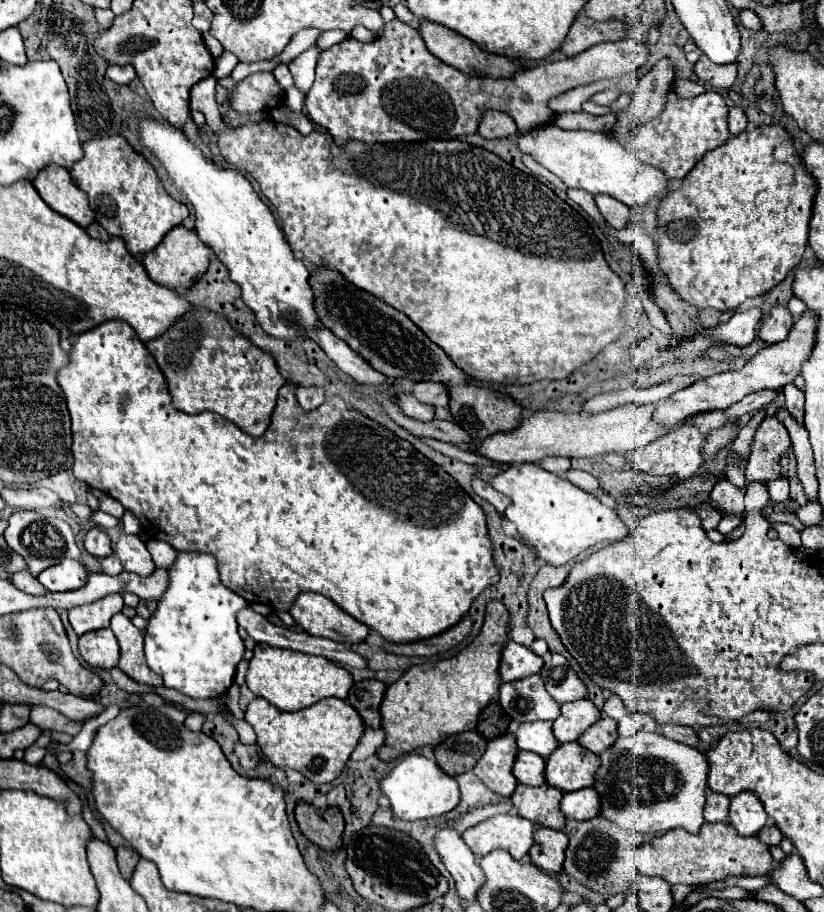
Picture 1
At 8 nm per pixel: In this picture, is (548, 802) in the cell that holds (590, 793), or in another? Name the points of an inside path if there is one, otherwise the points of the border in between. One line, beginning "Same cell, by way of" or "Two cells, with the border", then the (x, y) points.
Two cells, with the border (563, 793), (559, 807), (562, 811), (562, 814), (564, 814), (564, 816), (567, 819)

